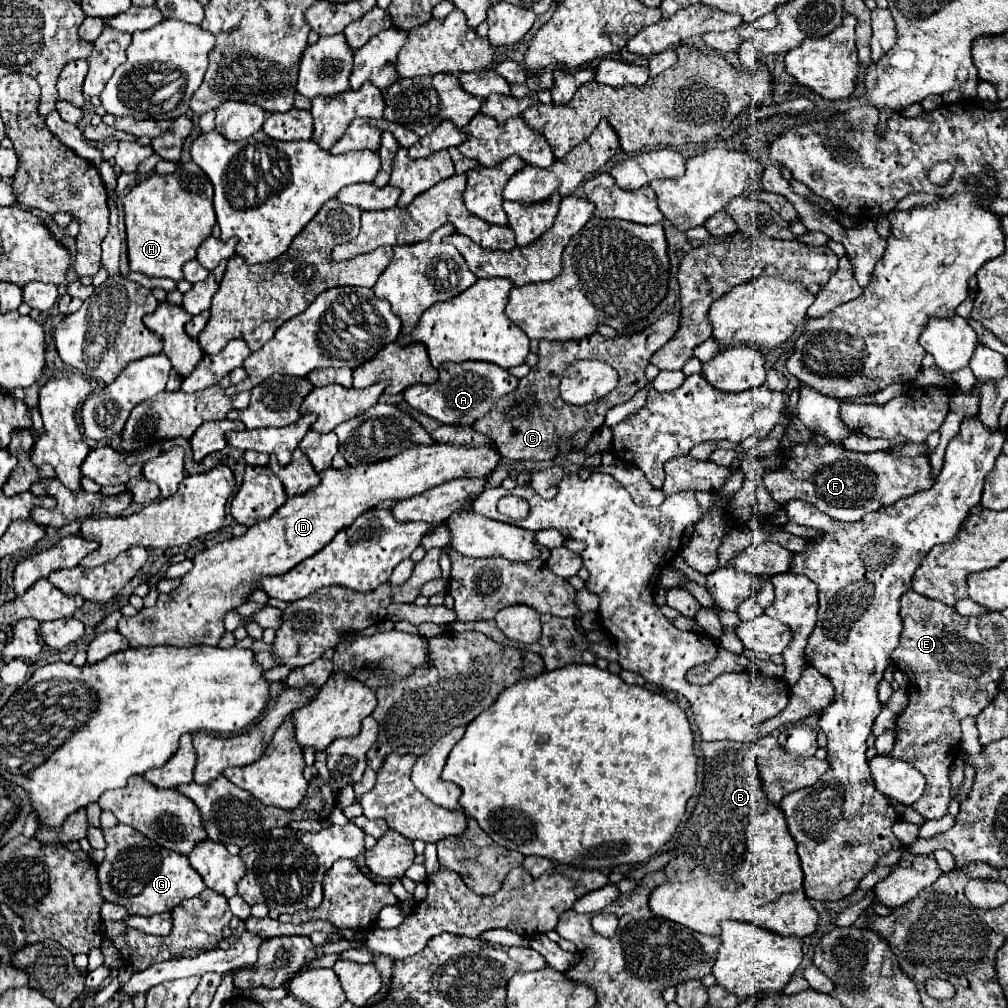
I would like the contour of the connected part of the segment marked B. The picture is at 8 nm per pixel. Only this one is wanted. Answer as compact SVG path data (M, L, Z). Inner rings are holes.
M733 740L701 742L701 750L705 754L703 790L693 814L675 840L675 858L663 868L665 882L649 896L651 912L709 936L719 936L721 920L751 922L781 936L809 936L815 932L819 914L803 892L803 870L799 866L795 840L787 830L785 816L779 804L771 802L763 792L753 744Z

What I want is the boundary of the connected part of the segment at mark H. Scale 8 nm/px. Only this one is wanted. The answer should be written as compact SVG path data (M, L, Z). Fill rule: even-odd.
M195 162L179 164L179 170L173 174L153 174L133 186L129 194L123 198L125 208L125 226L127 226L127 250L129 250L129 266L135 272L143 272L155 278L171 278L181 280L181 268L185 262L193 260L199 244L211 236L215 226L213 212L213 186L207 174Z

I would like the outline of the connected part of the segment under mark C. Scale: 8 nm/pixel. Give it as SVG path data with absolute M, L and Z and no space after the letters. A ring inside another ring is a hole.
M669 312L661 314L651 326L645 330L631 334L631 336L615 336L615 338L605 338L599 332L581 338L581 340L569 340L569 342L549 342L541 340L539 342L539 352L537 352L537 366L531 368L531 372L519 380L519 386L515 392L509 392L503 396L501 402L495 404L485 416L473 422L473 430L489 436L495 446L499 448L501 456L513 458L513 460L553 460L555 456L563 456L569 452L579 452L587 440L593 436L597 428L603 426L605 412L617 404L623 404L633 398L633 394L647 384L645 368L649 364L649 358L657 348L667 344L675 330L679 328L681 316L679 312ZM579 360L599 360L607 362L611 368L617 370L619 382L613 392L609 392L605 398L599 398L597 402L583 404L583 406L573 406L561 400L559 396L559 384L565 374L565 370ZM527 394L533 394L537 398L537 404L533 406L531 414L525 418L517 420L505 420L505 406L511 406L511 402L523 400Z

